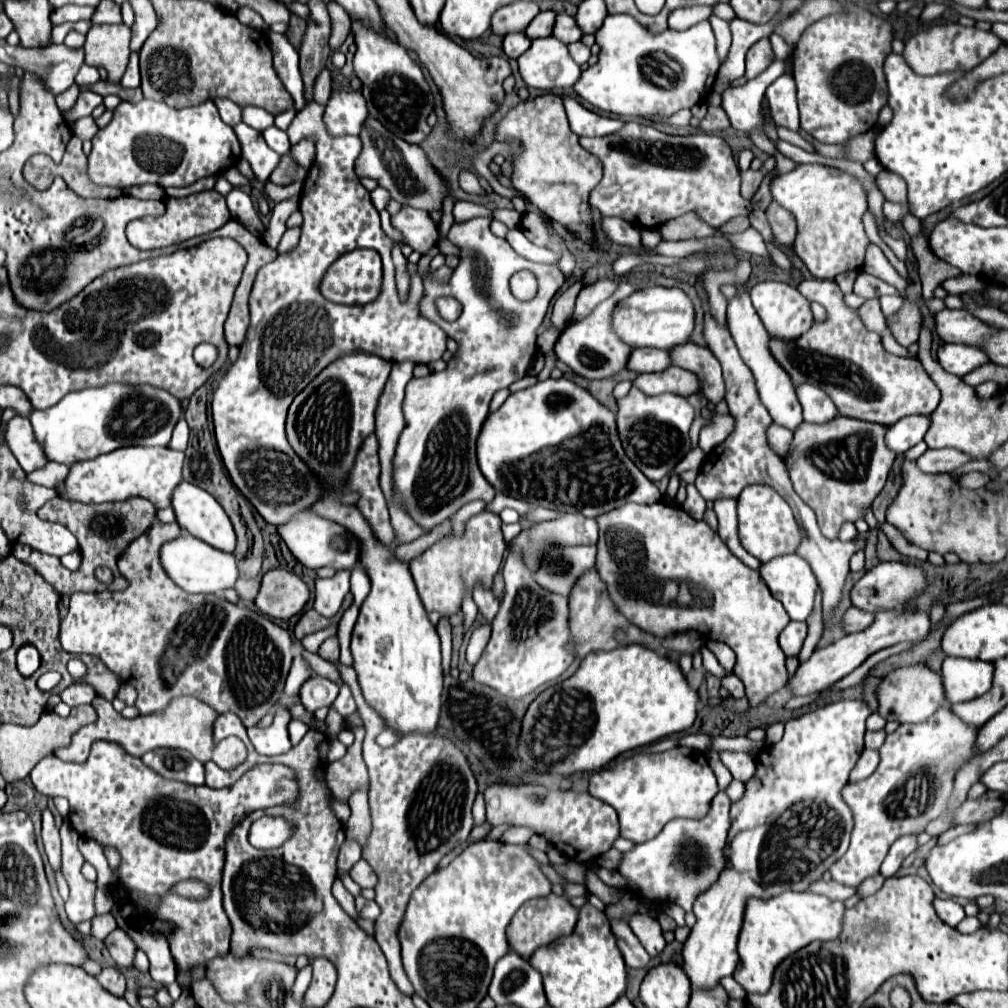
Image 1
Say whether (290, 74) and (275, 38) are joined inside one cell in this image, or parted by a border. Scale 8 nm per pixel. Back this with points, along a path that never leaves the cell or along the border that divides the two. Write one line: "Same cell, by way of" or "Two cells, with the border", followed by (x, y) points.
Same cell, by way of (291, 67)

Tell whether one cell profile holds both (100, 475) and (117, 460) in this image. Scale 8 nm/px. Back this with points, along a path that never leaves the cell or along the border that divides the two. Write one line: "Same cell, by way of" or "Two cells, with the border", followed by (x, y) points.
Same cell, by way of (108, 466)

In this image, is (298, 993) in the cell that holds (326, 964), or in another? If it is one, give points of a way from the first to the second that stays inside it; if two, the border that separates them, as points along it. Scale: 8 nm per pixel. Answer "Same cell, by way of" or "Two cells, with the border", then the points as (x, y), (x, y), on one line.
Two cells, with the border (302, 1005), (304, 995), (306, 995), (313, 977), (313, 969), (310, 962)

